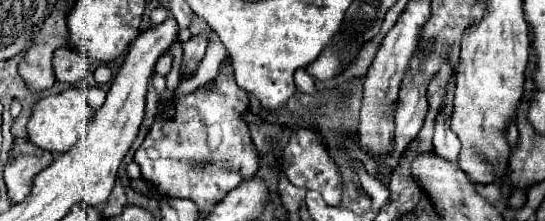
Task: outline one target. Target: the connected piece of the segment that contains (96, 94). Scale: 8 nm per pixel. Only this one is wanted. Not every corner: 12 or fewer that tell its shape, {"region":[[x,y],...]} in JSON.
{"region":[[86,87],[84,93],[94,109],[106,99],[100,87]]}

